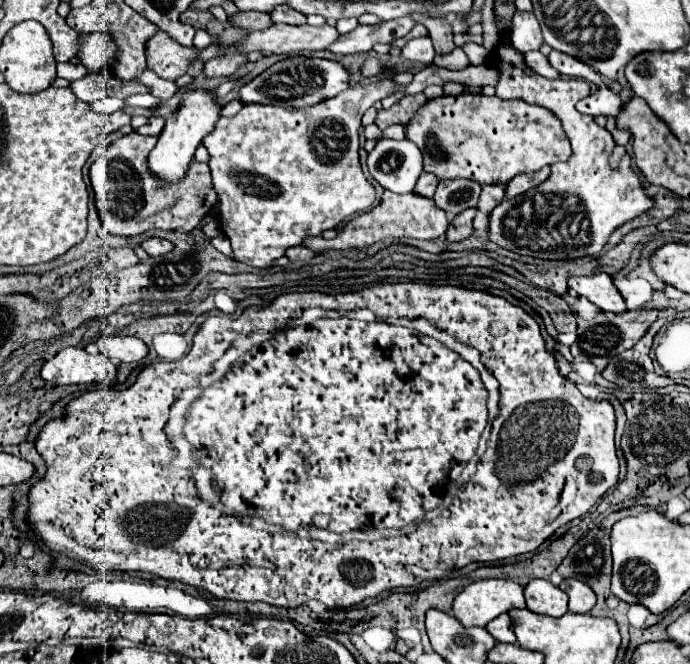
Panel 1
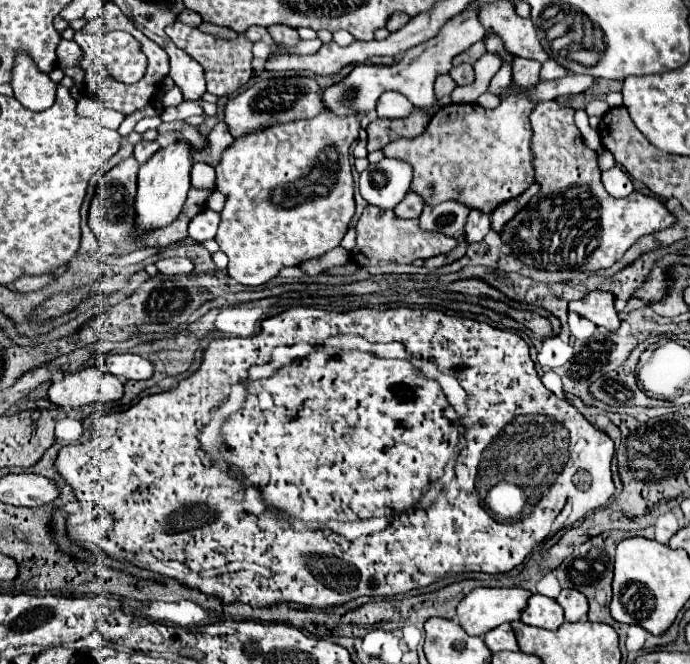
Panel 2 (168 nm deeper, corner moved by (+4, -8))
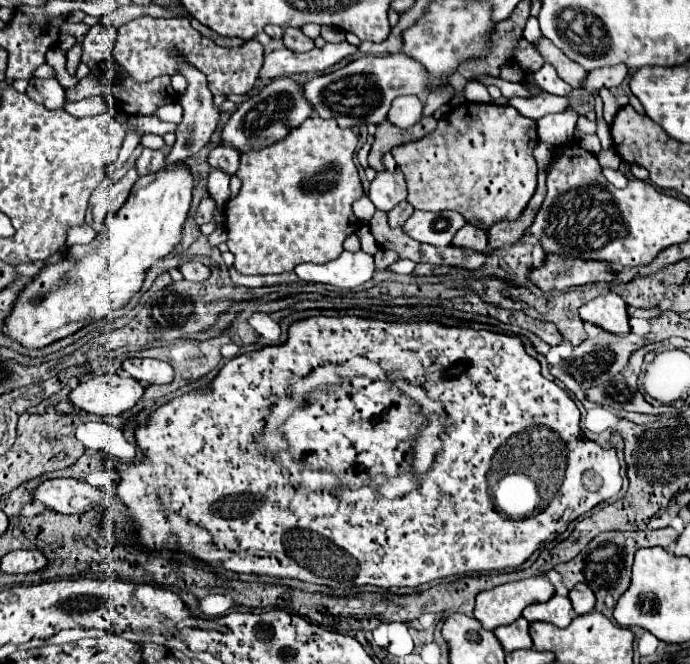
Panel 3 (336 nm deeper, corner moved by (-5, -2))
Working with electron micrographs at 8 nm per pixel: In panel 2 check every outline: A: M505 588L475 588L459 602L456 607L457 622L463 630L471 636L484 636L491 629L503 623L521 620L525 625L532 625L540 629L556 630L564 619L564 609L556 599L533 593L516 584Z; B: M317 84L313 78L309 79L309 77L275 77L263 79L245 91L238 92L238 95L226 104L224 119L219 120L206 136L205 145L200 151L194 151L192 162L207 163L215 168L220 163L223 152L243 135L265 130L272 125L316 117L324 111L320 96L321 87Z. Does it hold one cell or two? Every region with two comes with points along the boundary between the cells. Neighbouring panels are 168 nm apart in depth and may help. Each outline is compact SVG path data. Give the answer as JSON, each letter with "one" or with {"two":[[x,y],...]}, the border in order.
{"A":{"two":[[533,593],[527,600],[526,606],[520,612],[520,619]]},"B":{"two":[[222,120],[225,128],[235,140]]}}

